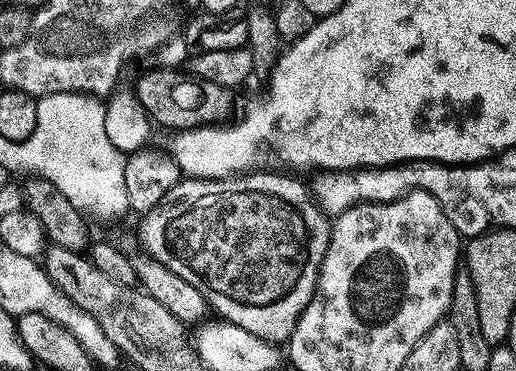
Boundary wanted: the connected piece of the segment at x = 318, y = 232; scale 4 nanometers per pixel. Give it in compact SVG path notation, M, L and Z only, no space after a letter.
M285 172L282 174L271 173L268 176L252 176L252 178L238 178L238 182L223 182L218 184L215 181L208 180L203 183L202 189L211 195L211 193L219 192L225 188L238 188L238 190L249 190L250 192L272 193L278 194L281 198L286 198L293 205L300 206L304 211L304 217L310 224L310 250L312 257L310 257L307 267L299 280L299 285L293 289L289 297L283 301L275 303L275 305L245 305L236 306L232 308L234 312L226 314L222 320L234 324L238 328L245 329L246 332L252 336L258 336L259 339L266 340L268 343L278 346L287 343L288 339L292 337L293 328L297 324L300 314L308 307L310 300L316 292L317 277L320 275L320 266L322 260L325 258L326 248L329 247L330 236L332 235L331 217L325 213L324 209L314 197L309 185L306 182L298 180L297 175Z

